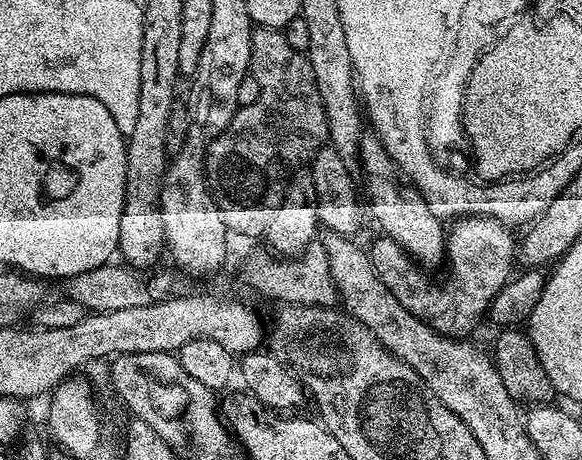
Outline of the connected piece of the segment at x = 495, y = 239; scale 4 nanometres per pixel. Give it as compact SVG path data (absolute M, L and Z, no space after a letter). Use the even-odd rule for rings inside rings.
M465 215L446 231L446 268L448 280L435 283L425 268L411 259L392 239L379 237L370 246L372 264L386 289L406 305L414 317L429 323L440 335L467 336L467 331L480 319L476 307L491 308L492 299L512 278L518 263L518 235L500 219L489 215Z

